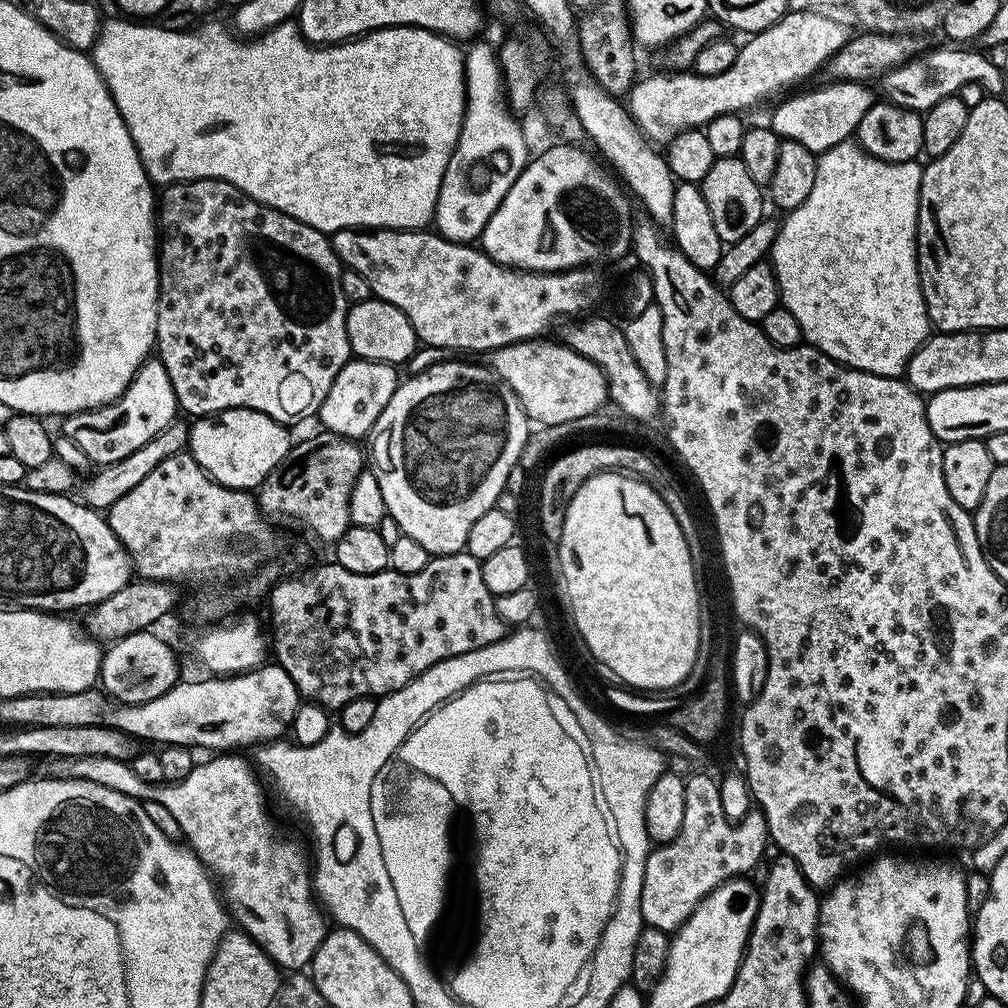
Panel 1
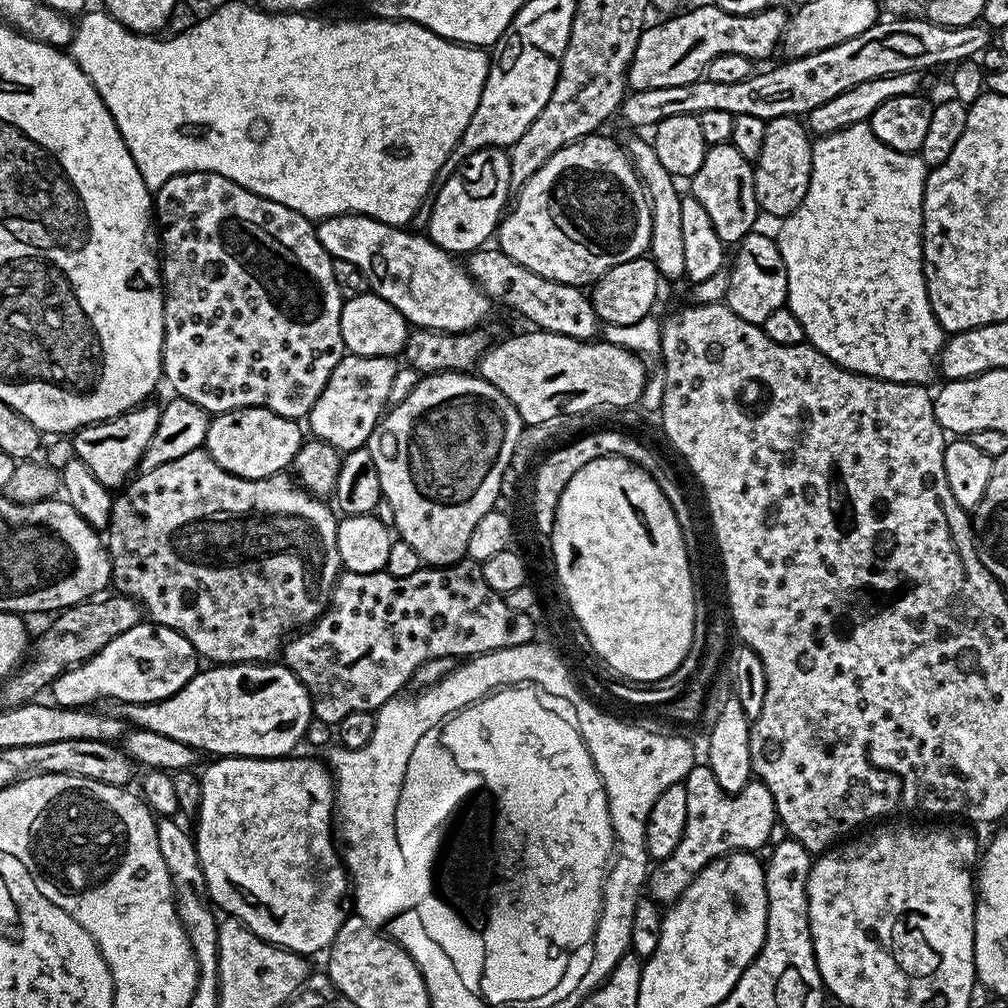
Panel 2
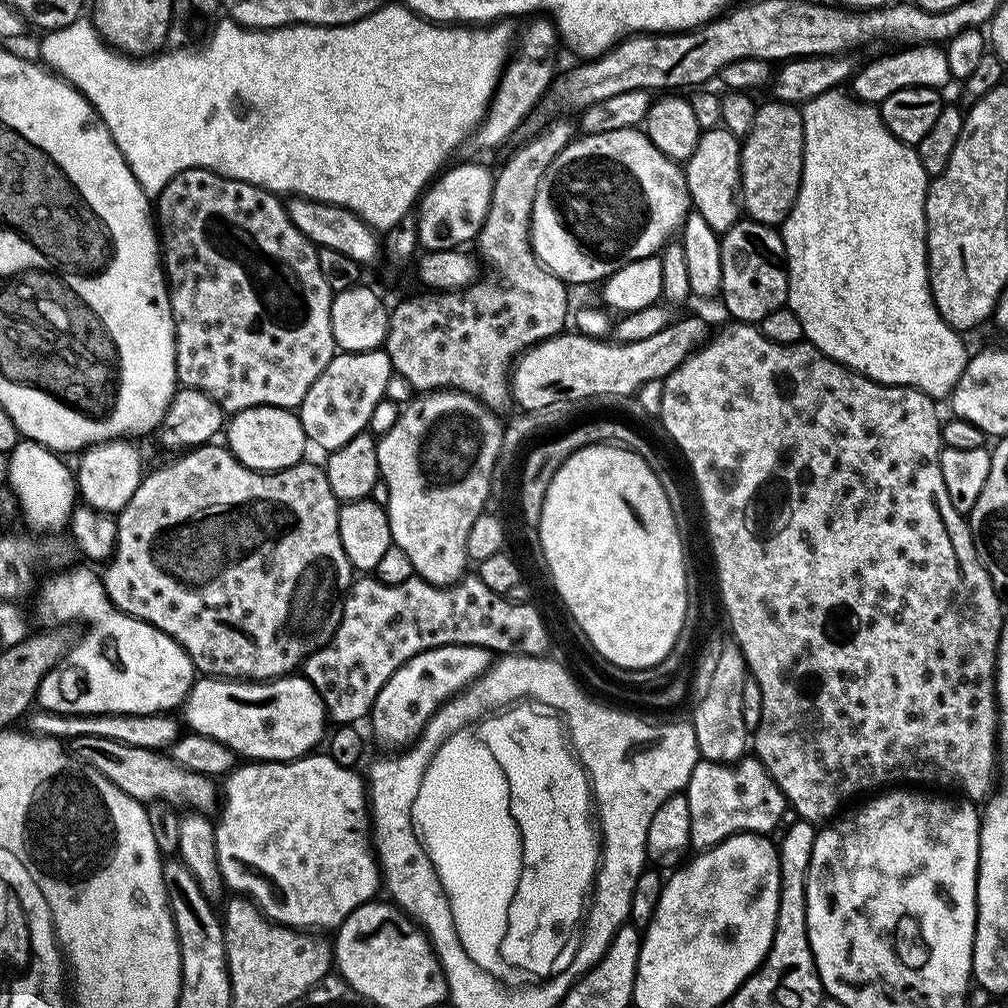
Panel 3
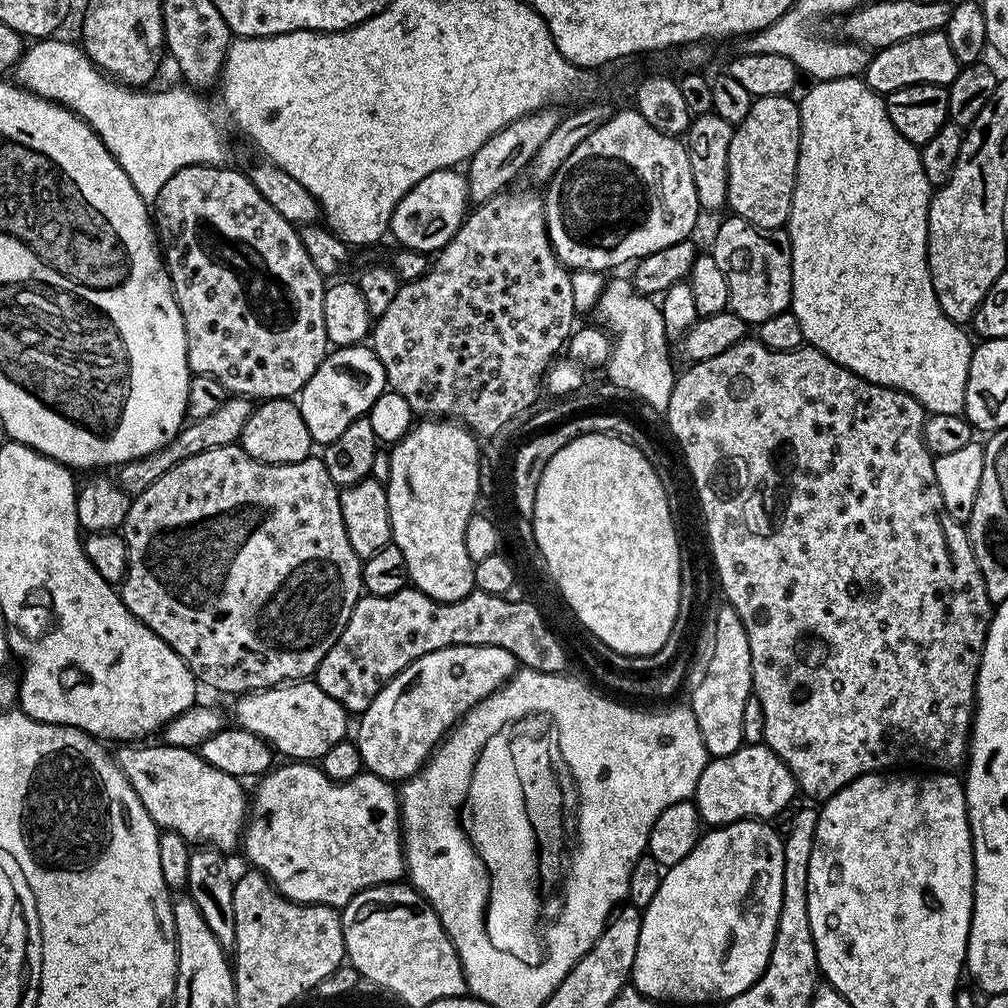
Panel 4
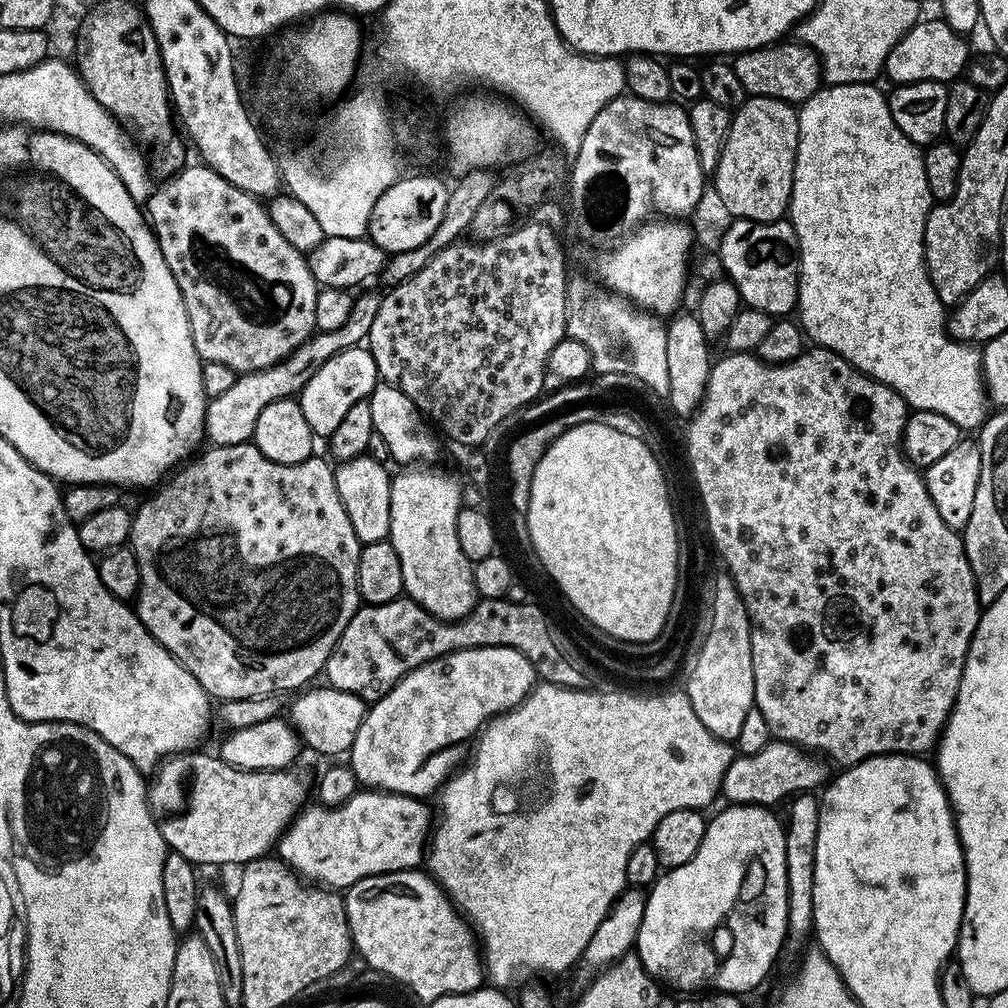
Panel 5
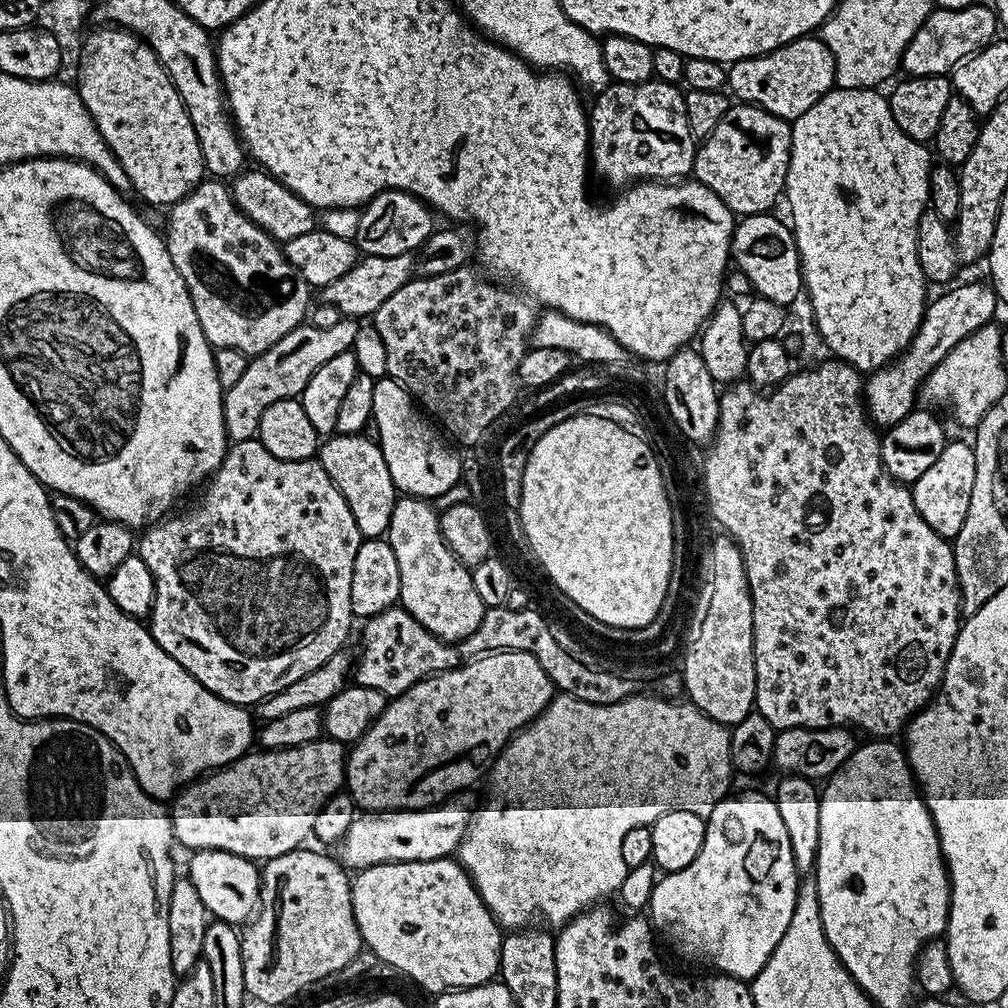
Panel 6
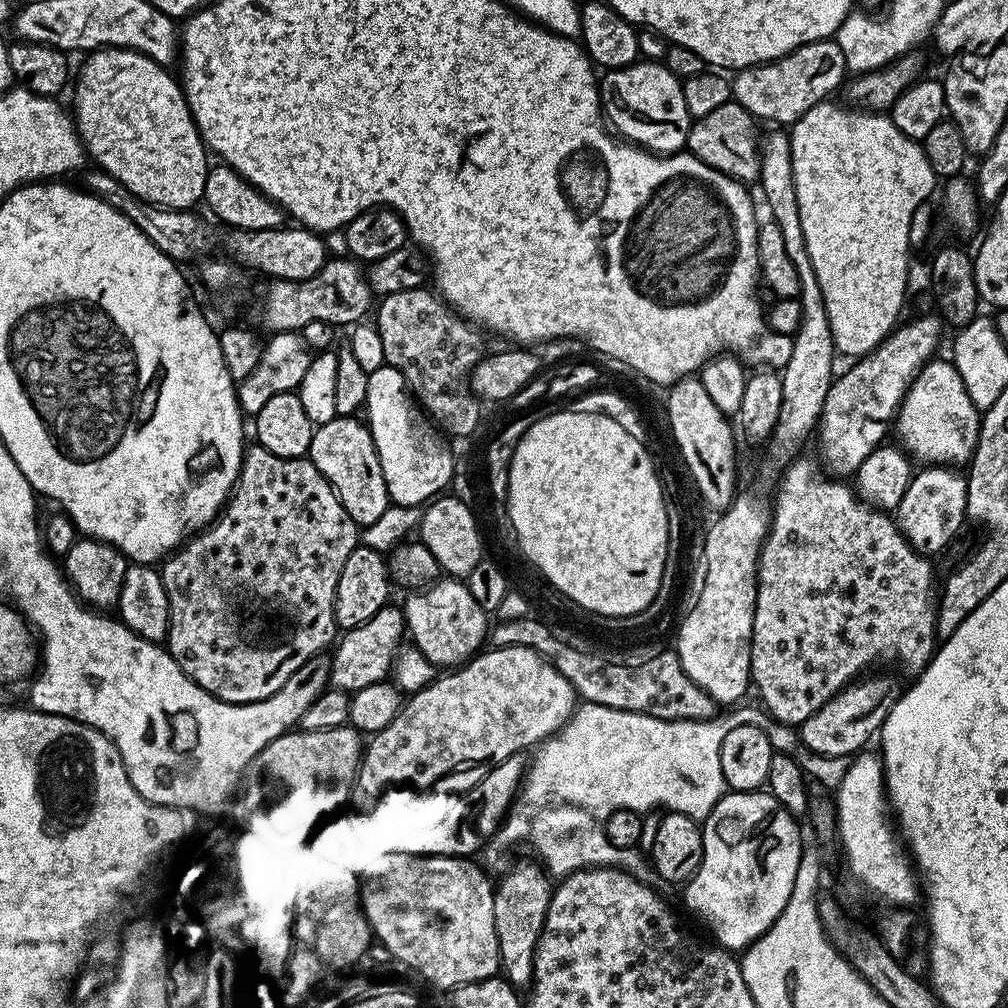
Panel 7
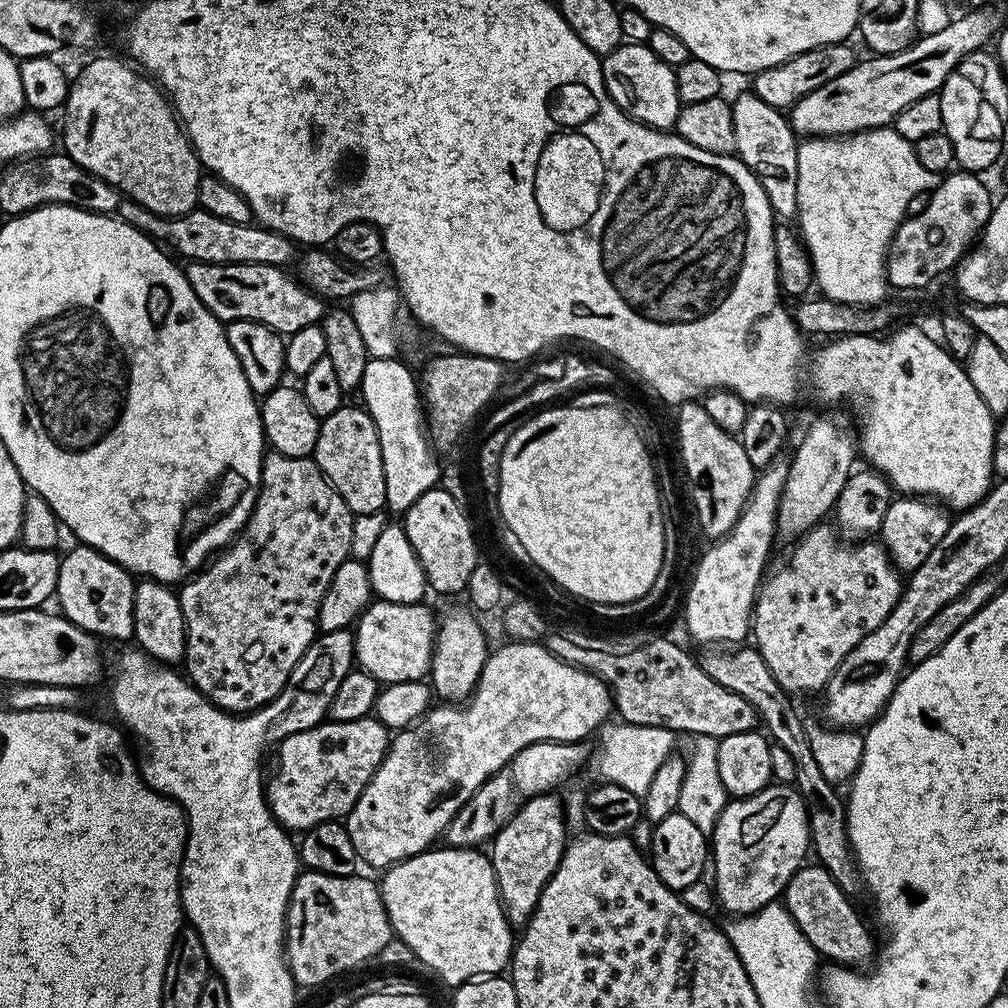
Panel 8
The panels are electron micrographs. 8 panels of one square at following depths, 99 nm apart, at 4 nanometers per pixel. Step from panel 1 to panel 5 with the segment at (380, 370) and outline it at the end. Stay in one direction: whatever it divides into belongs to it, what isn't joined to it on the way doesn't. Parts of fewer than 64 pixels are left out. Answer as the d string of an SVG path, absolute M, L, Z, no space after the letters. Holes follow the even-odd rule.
M357 346L344 349L330 357L298 393L302 414L306 414L306 422L310 422L313 437L332 436L334 430L338 430L342 418L346 418L350 406L354 406L354 402L367 400L375 390L377 383L376 363L367 347Z

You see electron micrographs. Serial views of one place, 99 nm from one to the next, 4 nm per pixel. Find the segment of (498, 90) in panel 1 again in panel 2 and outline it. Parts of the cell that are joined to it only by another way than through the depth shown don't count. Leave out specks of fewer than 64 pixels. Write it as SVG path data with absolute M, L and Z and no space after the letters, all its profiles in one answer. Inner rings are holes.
M486 148L470 154L434 198L434 210L426 231L428 239L453 254L467 254L485 247L491 241L488 240L491 236L493 239L505 215L509 203L508 188L512 187L510 162L505 149Z

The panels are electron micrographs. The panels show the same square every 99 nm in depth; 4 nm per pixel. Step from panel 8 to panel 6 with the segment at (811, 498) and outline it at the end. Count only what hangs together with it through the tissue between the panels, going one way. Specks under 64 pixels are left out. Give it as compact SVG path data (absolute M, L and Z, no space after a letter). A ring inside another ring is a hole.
M991 283L960 284L951 288L947 289L949 292L945 296L938 297L933 304L931 301L925 307L924 317L920 319L918 330L912 335L912 342L906 351L863 381L862 399L873 425L887 430L906 418L906 414L914 410L915 404L912 403L916 400L916 392L918 396L928 375L948 357L950 350L997 319L998 301Z

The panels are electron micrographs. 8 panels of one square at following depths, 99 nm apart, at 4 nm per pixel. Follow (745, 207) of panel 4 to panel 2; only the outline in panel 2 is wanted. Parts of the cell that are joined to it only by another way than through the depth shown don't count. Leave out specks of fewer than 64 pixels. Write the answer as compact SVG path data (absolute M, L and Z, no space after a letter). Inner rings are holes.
M783 116L768 121L766 138L762 141L762 154L758 154L752 169L754 194L765 217L786 217L794 210L798 210L802 198L806 198L812 173L813 143L813 137L801 117Z

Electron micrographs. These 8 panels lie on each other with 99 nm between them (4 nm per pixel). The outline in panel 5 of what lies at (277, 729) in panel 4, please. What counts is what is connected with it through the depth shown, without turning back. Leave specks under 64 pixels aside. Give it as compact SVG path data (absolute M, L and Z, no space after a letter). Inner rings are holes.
M309 687L297 695L301 696L292 704L290 723L296 729L296 733L300 735L305 749L313 748L314 751L321 752L324 756L332 756L328 758L343 757L340 755L343 752L345 755L351 749L354 738L364 721L365 701L337 688L316 687Z

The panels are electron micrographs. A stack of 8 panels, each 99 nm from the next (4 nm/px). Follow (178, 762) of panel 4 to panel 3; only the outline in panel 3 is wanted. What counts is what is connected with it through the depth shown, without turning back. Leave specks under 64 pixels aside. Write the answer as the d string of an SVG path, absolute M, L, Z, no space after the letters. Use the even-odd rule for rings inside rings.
M83 736L67 741L66 747L82 764L89 764L98 774L110 778L118 790L130 794L141 802L165 800L167 804L184 810L211 813L218 804L218 784L211 776L203 776L194 770L186 770L172 760L171 755L161 754L155 748L126 746L122 742L110 742L110 738Z

